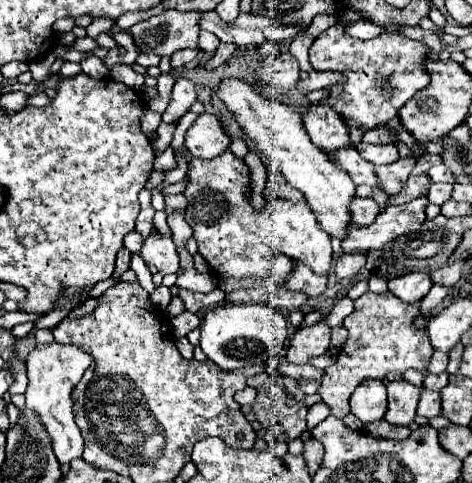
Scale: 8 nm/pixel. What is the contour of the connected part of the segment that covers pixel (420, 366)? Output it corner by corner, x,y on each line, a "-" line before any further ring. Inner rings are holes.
366,293
354,301
354,313
344,319
348,339
340,349
336,363
326,367
318,393
330,407
332,415
346,417
350,413
350,395
366,379
384,379
390,371
404,373
406,369
424,371
434,349
424,331
414,327
414,319
420,315
420,303
408,305
398,301
394,293

